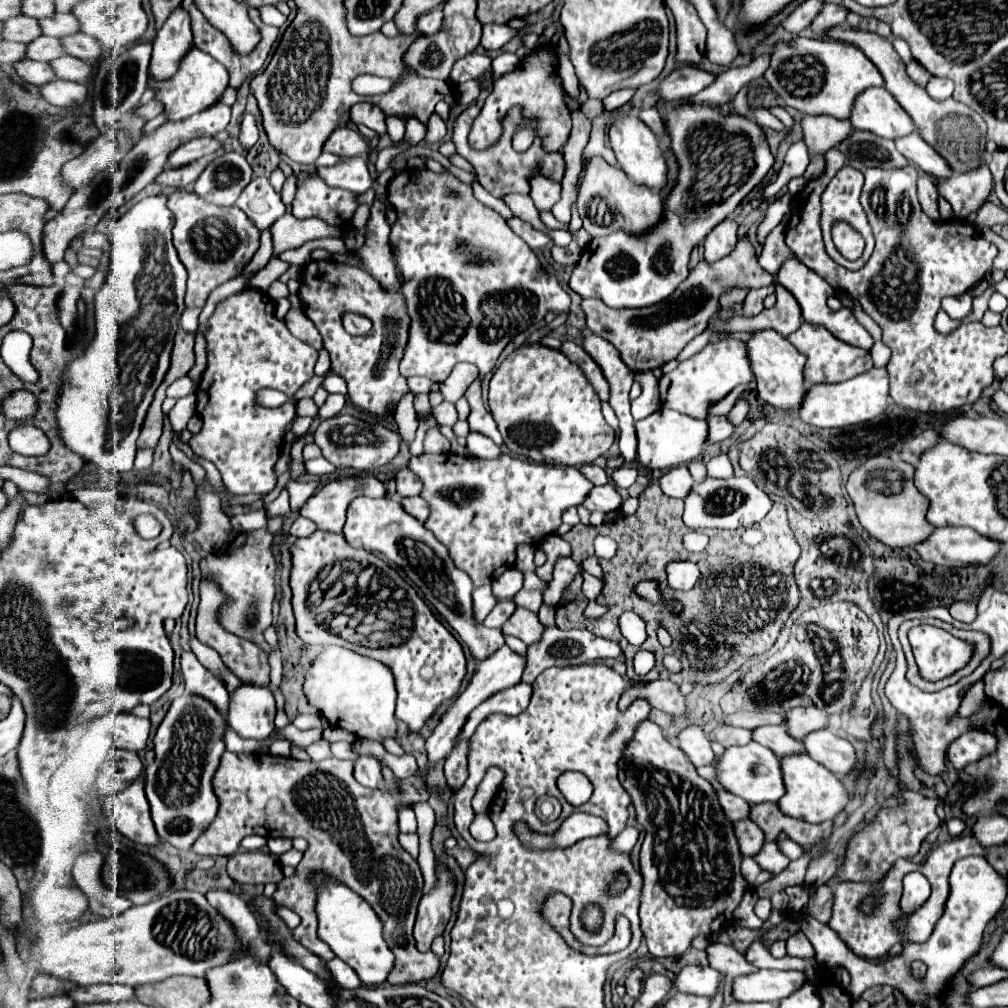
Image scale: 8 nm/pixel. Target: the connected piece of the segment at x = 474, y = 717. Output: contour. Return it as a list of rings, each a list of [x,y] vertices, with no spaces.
[[[518,683],[518,685],[512,685],[504,691],[498,691],[498,695],[492,695],[490,699],[486,699],[484,703],[480,703],[472,715],[468,717],[466,725],[462,727],[460,735],[456,737],[456,743],[468,739],[476,727],[490,715],[490,713],[496,713],[496,711],[512,711],[512,715],[518,715],[522,713],[528,703],[530,703],[530,693],[532,693],[532,685],[528,683]]]

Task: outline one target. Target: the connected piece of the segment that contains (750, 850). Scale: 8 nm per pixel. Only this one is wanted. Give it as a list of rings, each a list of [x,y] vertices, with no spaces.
[[[740,819],[740,821],[734,821],[732,825],[734,825],[734,835],[738,839],[742,855],[754,857],[764,843],[762,829],[756,823],[752,823],[750,819]]]

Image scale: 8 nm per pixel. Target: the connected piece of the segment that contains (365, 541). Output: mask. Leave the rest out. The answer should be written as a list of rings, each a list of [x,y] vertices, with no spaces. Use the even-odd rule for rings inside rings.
[[[358,497],[348,507],[348,521],[344,525],[344,537],[352,547],[362,547],[372,553],[380,553],[384,559],[396,563],[408,579],[422,591],[424,599],[448,621],[448,625],[460,635],[460,639],[470,647],[472,655],[482,661],[504,645],[504,635],[500,629],[488,629],[476,625],[472,617],[472,591],[474,585],[464,571],[460,571],[444,545],[418,523],[414,517],[402,511],[402,505],[390,497]]]

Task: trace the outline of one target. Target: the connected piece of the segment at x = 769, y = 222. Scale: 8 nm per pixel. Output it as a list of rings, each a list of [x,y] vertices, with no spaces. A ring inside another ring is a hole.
[[[786,193],[786,195],[782,195],[780,199],[776,199],[776,201],[768,207],[762,225],[758,227],[758,241],[760,241],[760,243],[764,243],[766,235],[768,235],[768,233],[770,233],[770,231],[772,231],[772,229],[782,221],[784,213],[790,211],[790,199],[792,199],[792,195]]]

